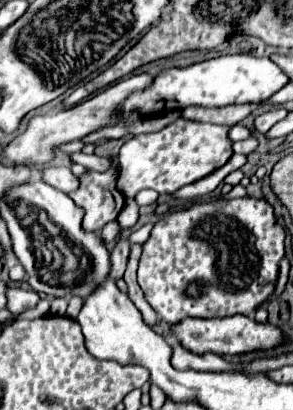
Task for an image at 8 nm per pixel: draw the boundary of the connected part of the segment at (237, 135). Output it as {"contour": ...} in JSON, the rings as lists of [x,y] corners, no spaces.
{"contour":[[[236,124],[233,126],[229,132],[229,138],[233,141],[241,141],[247,138],[252,137],[254,134],[254,131],[252,129],[244,128],[240,124]]]}

